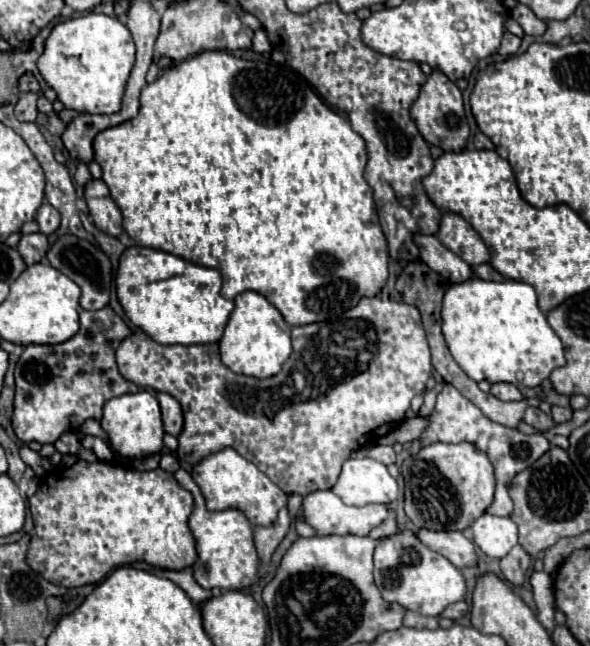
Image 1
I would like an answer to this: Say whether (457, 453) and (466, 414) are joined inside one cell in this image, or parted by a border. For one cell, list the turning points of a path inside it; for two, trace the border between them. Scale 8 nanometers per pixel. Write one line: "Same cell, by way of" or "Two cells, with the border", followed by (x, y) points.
Two cells, with the border (419, 446), (426, 447), (436, 442), (446, 444), (469, 442), (484, 452), (490, 459), (495, 474), (495, 496), (493, 504), (488, 511)

